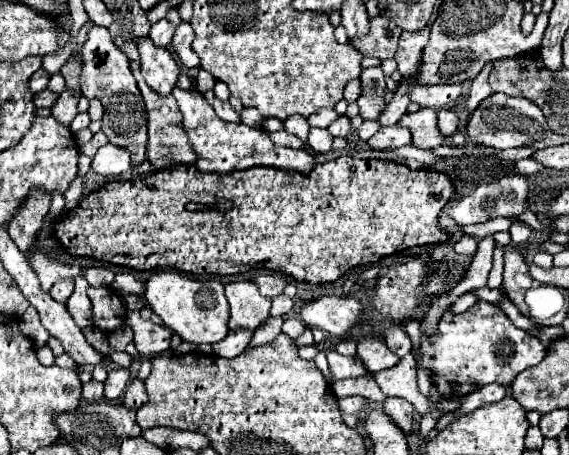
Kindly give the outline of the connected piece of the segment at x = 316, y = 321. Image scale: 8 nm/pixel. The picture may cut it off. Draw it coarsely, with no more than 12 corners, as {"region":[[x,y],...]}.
{"region":[[323,295],[299,311],[307,327],[341,339],[359,321],[353,297]]}

